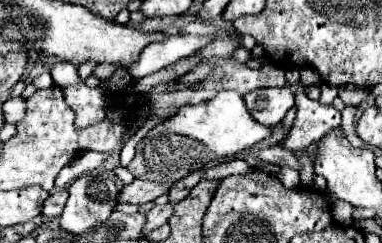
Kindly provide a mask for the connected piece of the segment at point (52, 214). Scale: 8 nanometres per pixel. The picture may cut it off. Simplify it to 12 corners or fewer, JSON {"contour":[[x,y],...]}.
{"contour":[[53,190],[45,200],[43,216],[59,218],[67,190]]}

